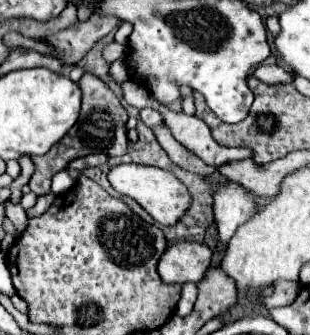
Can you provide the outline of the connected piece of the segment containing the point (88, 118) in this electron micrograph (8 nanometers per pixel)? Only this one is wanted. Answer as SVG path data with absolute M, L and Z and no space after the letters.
M86 73L80 79L78 85L82 89L82 111L80 111L80 117L78 117L76 125L46 155L32 159L34 165L36 165L36 171L34 171L28 187L36 195L48 193L52 177L58 171L62 171L64 167L68 167L68 163L72 159L86 157L90 153L108 153L110 157L114 157L114 155L126 153L126 149L128 149L128 139L126 139L126 121L128 121L128 115L126 115L126 109L116 99L116 95L110 91L110 87L104 81L100 81L98 77L90 75L90 73Z

